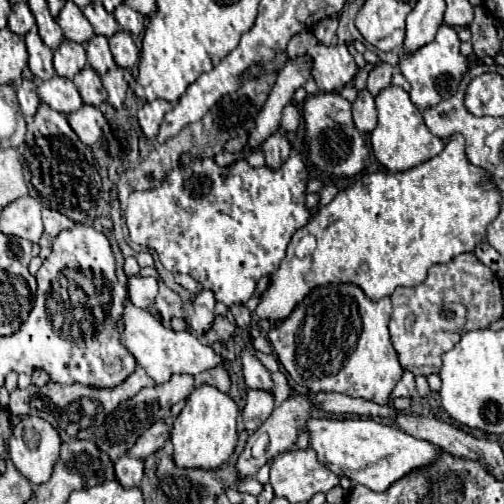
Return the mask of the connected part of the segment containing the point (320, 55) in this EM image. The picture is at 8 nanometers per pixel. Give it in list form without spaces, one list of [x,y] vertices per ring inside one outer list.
[[[307,30],[290,38],[288,58],[308,54],[314,62],[312,78],[322,92],[336,92],[350,84],[358,72],[358,66],[346,44],[324,46],[318,44],[312,31]]]

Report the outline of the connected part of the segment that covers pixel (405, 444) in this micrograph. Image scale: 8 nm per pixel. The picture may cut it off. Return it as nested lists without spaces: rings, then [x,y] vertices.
[[[310,418],[306,422],[310,434],[310,448],[316,450],[318,462],[330,468],[338,476],[346,476],[374,492],[386,490],[392,482],[406,476],[414,468],[428,466],[440,454],[426,440],[418,440],[394,426],[374,422],[372,418],[334,420],[334,418]]]

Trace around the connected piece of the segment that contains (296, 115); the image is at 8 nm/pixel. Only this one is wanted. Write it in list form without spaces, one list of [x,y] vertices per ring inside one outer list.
[[[288,104],[284,108],[284,112],[282,112],[282,124],[280,126],[286,132],[294,132],[298,128],[298,124],[300,124],[300,112],[298,112],[298,108],[294,104]]]

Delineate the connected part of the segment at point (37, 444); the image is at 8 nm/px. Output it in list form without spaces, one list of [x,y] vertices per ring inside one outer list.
[[[24,416],[14,426],[14,434],[10,438],[10,458],[32,484],[42,484],[50,478],[58,452],[60,436],[50,422]]]

